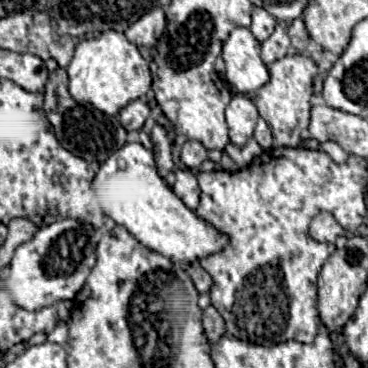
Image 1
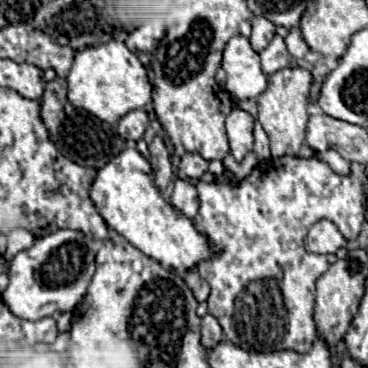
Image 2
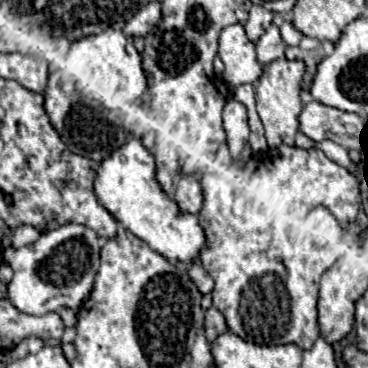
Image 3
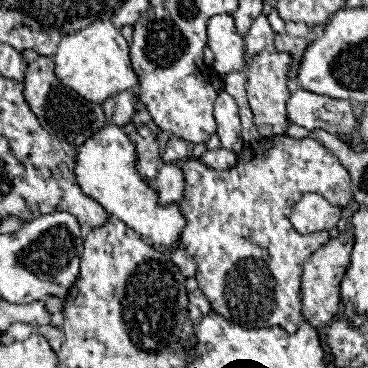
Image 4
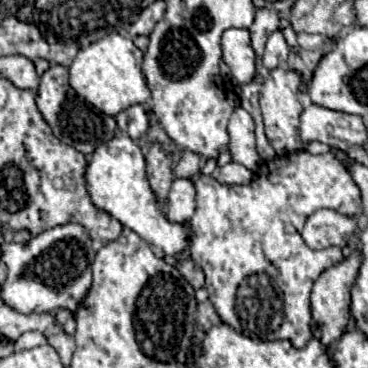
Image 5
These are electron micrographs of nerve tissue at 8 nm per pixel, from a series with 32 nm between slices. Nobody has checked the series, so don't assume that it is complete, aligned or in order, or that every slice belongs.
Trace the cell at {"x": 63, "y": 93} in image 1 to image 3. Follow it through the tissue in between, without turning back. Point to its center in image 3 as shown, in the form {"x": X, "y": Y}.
{"x": 84, "y": 129}

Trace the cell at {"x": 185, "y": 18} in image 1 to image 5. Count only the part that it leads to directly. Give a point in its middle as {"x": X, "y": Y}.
{"x": 182, "y": 67}

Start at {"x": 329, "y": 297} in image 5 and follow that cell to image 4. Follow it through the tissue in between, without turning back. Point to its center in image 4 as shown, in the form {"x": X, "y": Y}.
{"x": 323, "y": 272}

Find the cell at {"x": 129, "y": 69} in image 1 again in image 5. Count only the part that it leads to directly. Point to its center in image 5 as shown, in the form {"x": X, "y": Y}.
{"x": 109, "y": 75}

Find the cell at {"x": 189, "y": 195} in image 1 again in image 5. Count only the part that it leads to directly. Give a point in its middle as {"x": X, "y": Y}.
{"x": 182, "y": 196}

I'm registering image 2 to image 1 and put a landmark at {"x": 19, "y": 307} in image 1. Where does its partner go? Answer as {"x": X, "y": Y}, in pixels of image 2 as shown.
{"x": 18, "y": 316}

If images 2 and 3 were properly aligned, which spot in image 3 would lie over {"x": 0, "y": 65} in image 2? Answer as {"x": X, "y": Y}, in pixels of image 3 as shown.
{"x": 6, "y": 58}

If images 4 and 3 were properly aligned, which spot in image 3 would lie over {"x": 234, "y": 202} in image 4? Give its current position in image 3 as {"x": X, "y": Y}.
{"x": 251, "y": 218}

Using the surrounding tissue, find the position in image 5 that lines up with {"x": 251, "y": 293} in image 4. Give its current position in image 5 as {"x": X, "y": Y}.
{"x": 261, "y": 307}

